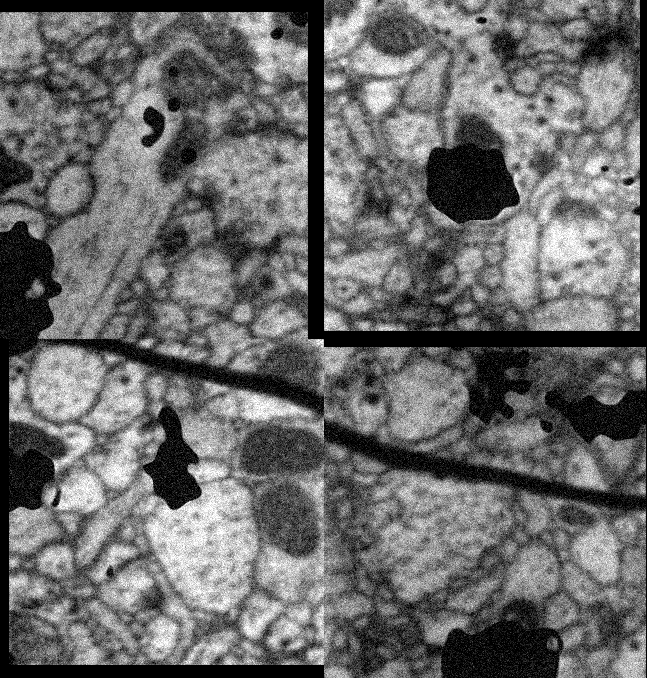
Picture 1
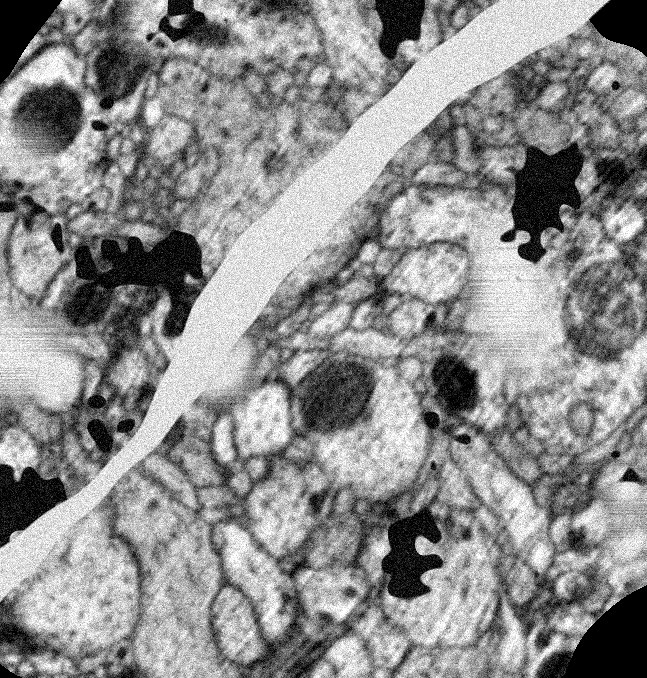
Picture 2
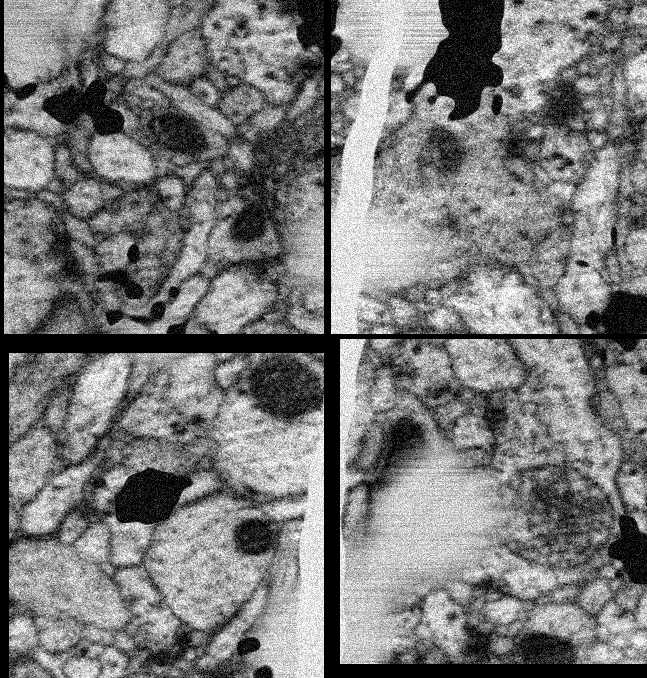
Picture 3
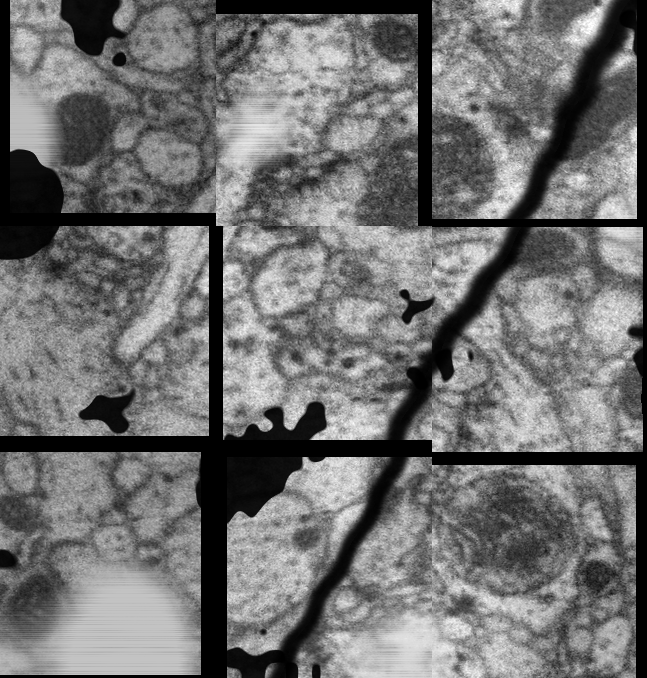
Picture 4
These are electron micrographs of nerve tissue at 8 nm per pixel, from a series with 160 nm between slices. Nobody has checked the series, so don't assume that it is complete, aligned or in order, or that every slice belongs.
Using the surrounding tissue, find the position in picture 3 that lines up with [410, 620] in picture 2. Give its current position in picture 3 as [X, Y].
[157, 555]

